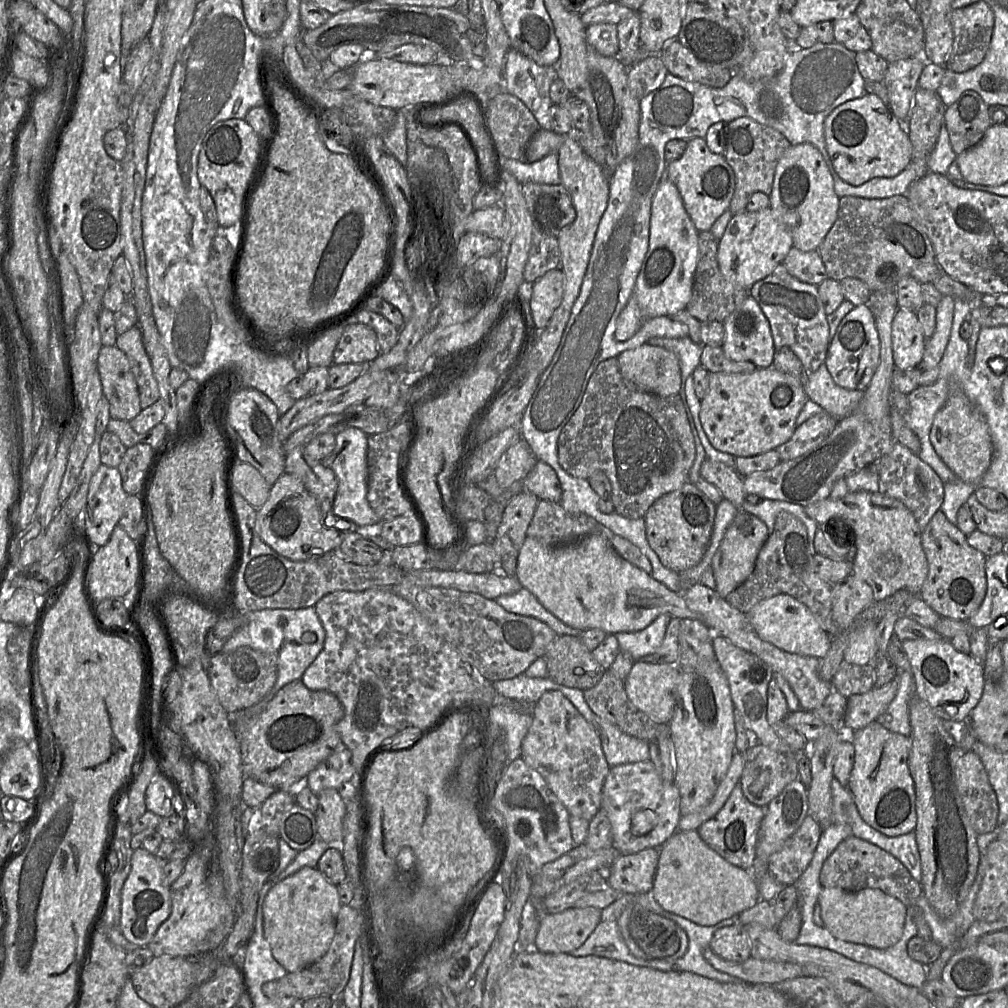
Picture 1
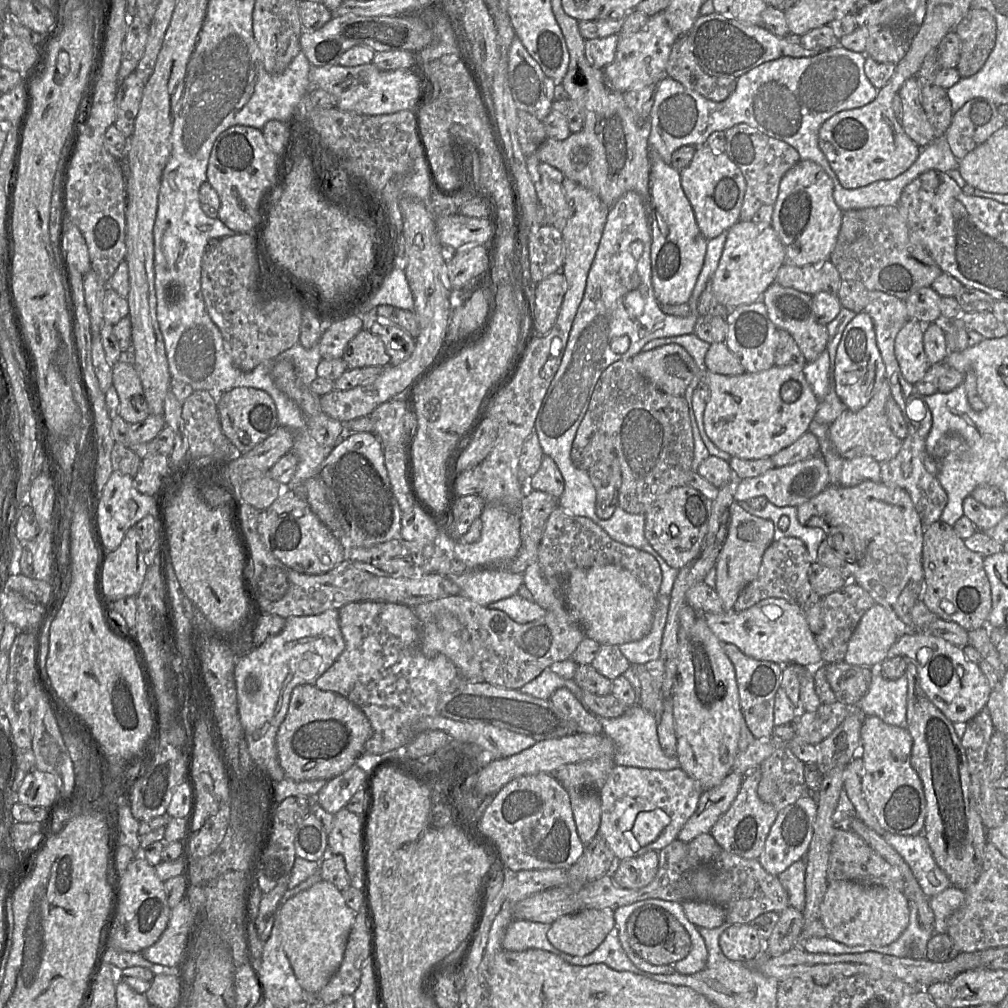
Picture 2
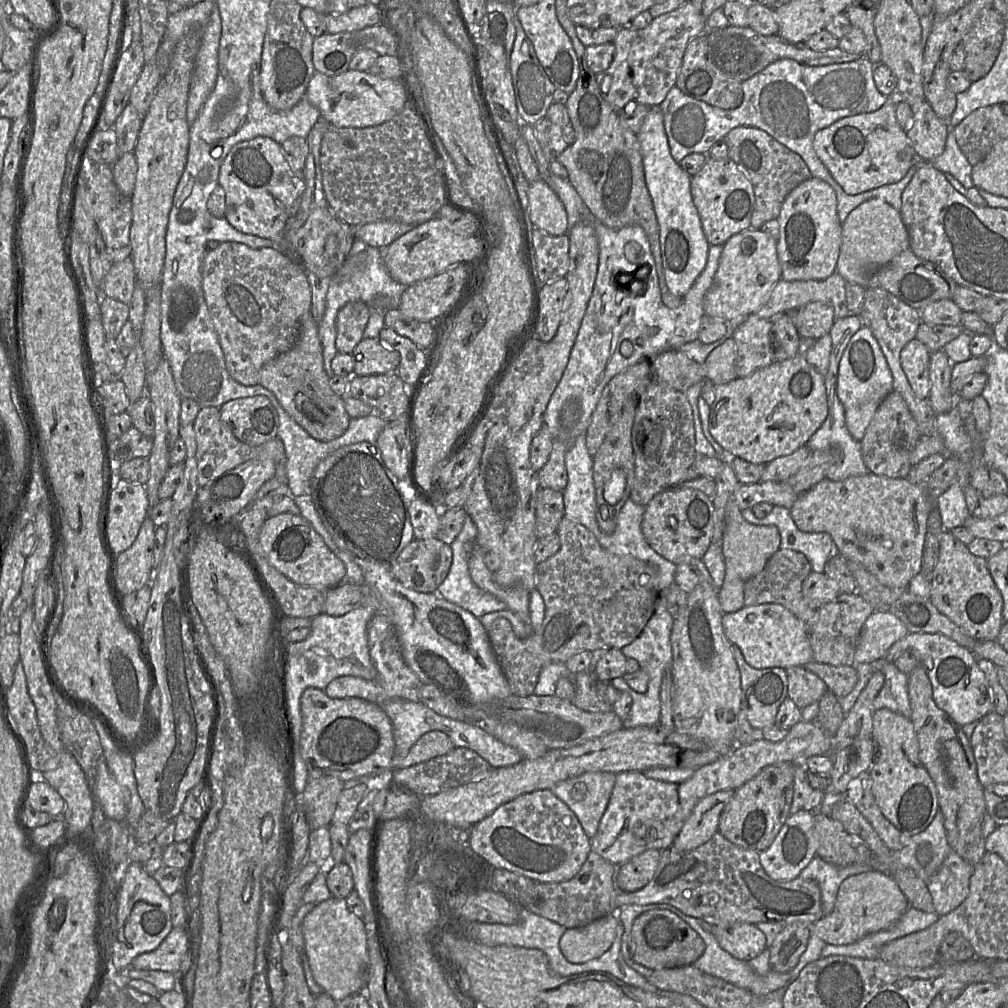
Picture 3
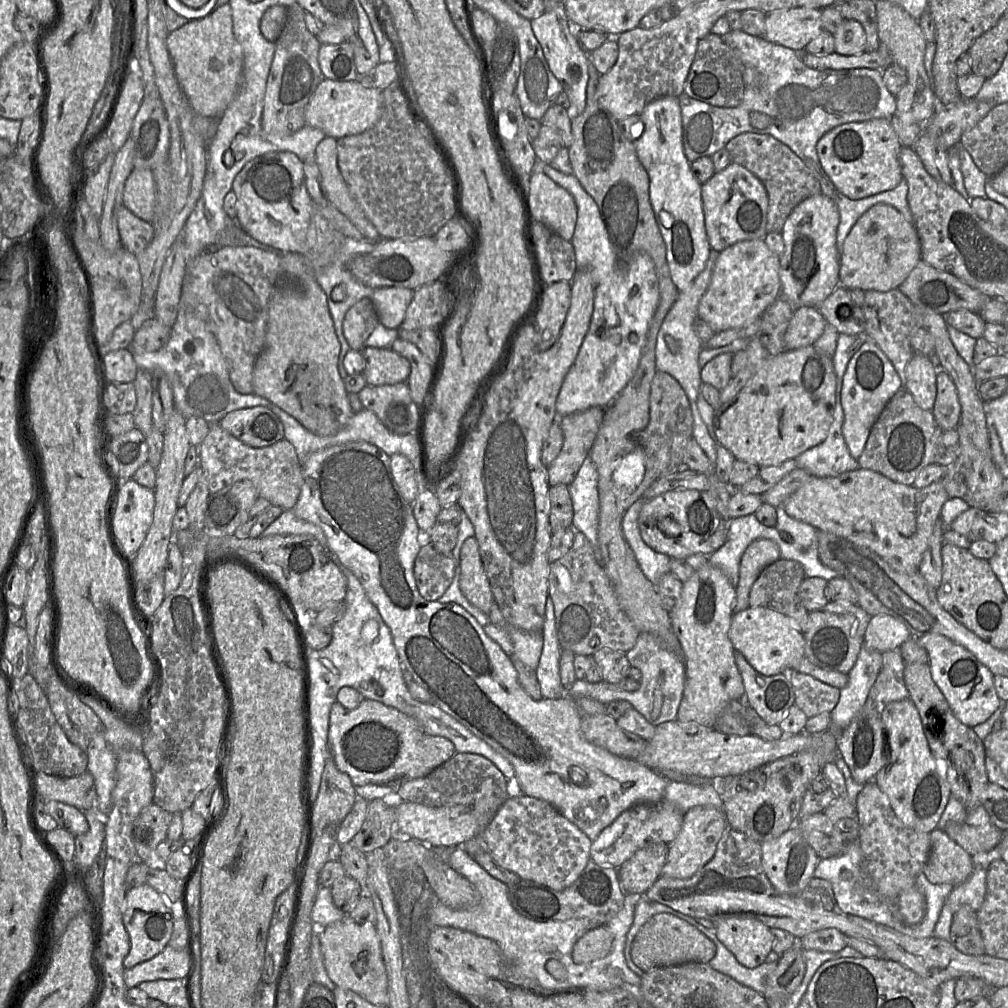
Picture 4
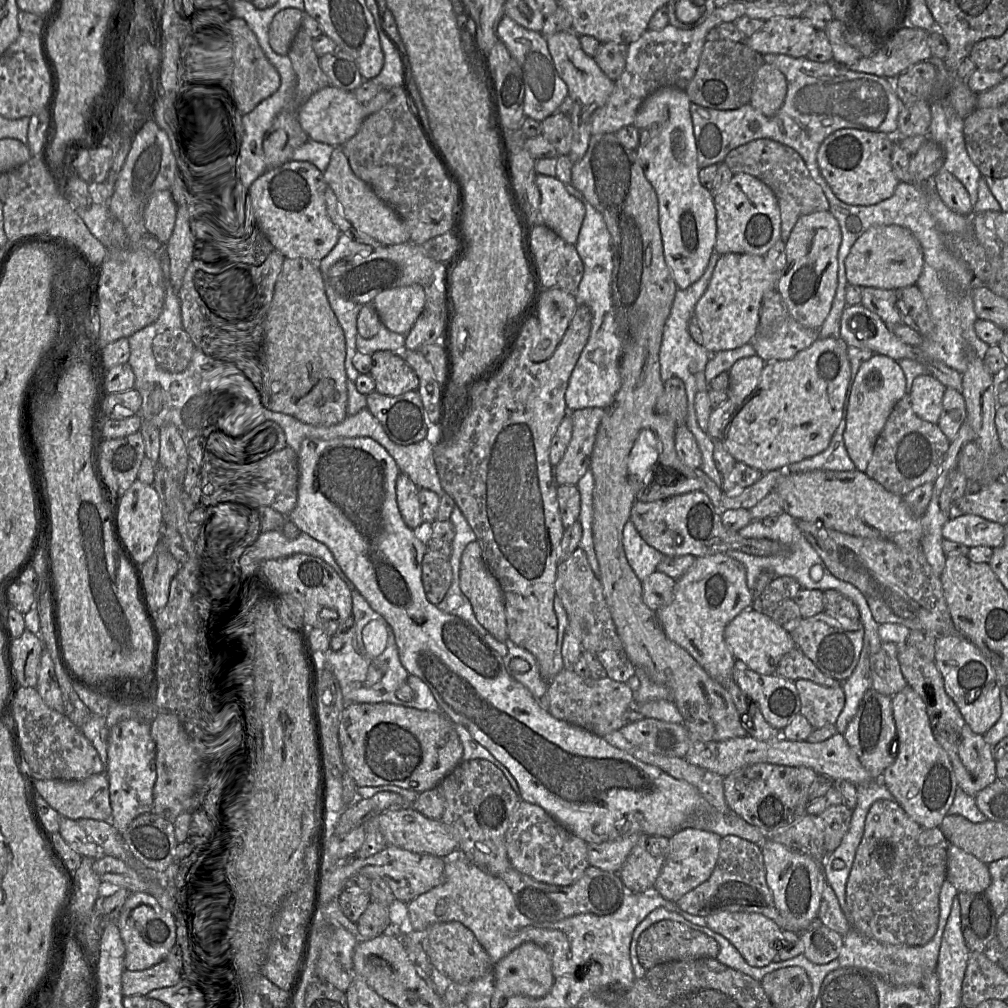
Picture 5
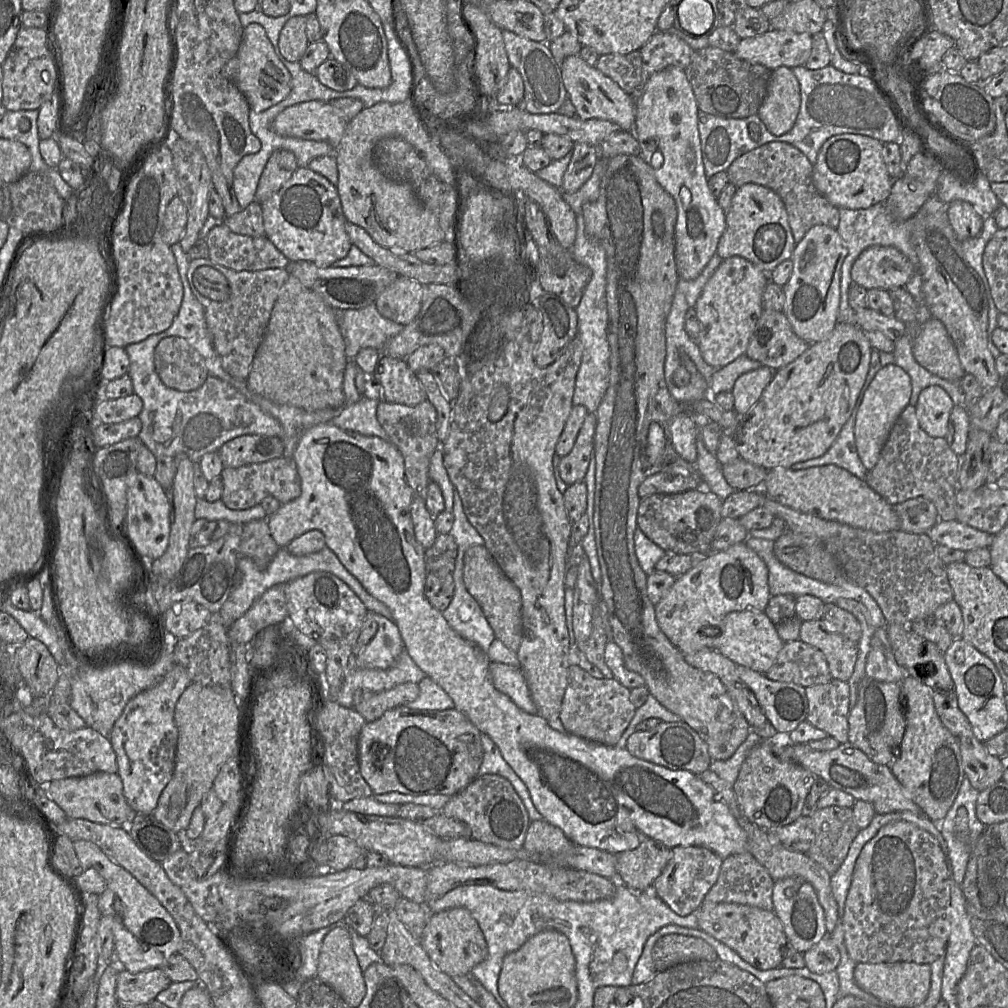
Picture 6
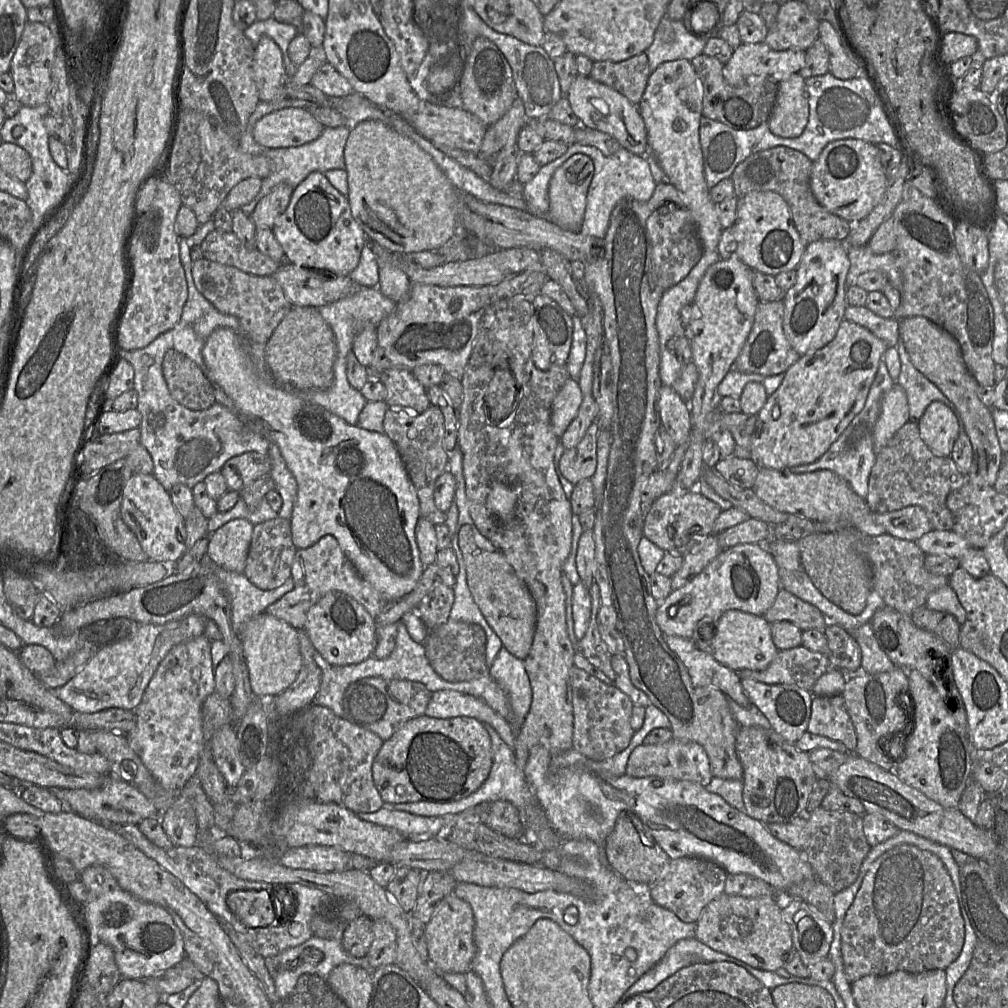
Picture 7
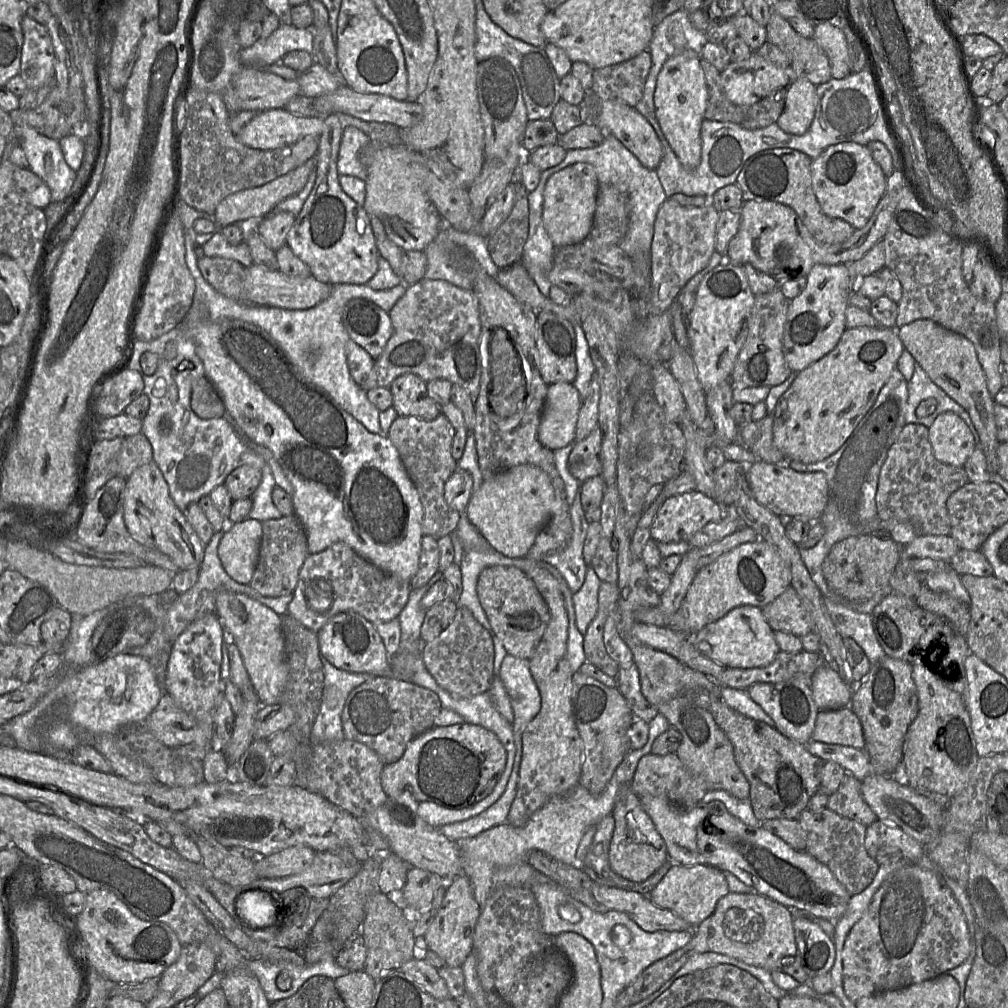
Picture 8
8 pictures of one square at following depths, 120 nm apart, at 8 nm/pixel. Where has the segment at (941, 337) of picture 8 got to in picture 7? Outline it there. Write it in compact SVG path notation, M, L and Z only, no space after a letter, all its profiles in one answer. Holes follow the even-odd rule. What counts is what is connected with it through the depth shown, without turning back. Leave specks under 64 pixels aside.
M923 316L900 320L899 337L914 367L935 384L960 412L973 449L972 465L966 480L978 486L992 487L997 479L1003 452L997 438L992 409L979 399L979 384L966 367L959 344L949 332Z

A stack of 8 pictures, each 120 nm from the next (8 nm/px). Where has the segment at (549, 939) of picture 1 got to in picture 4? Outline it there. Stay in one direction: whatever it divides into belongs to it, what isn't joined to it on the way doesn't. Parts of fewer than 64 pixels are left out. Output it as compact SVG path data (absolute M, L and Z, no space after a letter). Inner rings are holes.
M605 924L597 926L575 942L572 959L576 964L583 964L603 958L610 952L613 940L613 934Z

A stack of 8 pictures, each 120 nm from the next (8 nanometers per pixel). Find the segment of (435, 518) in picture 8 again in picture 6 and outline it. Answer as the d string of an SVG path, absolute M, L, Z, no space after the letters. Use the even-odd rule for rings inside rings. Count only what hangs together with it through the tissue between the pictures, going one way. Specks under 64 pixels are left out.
M379 400L377 406L377 420L404 458L405 477L413 490L414 496L424 499L429 485L429 465L434 452L440 448L436 432L437 412L427 400L415 406L388 403Z

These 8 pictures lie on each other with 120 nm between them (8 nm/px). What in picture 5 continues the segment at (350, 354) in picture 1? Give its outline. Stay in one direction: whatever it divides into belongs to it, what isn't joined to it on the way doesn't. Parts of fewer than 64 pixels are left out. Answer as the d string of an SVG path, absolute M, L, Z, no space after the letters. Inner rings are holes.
M376 351L371 354L369 376L375 382L375 391L387 396L399 396L417 391L419 381L414 370L400 352Z

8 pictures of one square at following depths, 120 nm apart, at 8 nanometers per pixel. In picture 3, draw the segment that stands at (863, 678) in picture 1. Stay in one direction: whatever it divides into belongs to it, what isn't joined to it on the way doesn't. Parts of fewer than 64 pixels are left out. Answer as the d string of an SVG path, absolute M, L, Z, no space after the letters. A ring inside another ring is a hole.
M811 661L804 666L808 671L825 682L828 690L838 698L849 694L857 683L855 666L832 666Z

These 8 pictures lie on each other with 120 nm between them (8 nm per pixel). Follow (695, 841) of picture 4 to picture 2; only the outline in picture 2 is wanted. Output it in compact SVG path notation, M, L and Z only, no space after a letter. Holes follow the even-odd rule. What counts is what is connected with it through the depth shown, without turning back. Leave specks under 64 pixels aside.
M730 771L719 785L705 790L696 811L681 828L677 839L689 843L701 834L710 833L713 825L735 800L743 777L737 772Z

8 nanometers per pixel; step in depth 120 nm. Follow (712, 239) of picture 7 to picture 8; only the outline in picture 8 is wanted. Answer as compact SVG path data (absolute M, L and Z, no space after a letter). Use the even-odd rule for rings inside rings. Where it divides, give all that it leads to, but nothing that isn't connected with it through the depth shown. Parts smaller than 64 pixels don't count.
M692 50L669 58L659 72L654 93L655 114L661 130L679 162L688 171L696 169L701 161L701 125L708 100L701 59L701 55Z

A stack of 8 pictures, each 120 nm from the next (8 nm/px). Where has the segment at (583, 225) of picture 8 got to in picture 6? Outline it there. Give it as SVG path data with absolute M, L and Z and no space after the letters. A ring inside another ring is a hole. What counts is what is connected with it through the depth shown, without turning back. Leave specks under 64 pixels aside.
M574 143L572 156L563 175L561 190L563 194L578 191L590 178L600 158L596 146L586 143Z

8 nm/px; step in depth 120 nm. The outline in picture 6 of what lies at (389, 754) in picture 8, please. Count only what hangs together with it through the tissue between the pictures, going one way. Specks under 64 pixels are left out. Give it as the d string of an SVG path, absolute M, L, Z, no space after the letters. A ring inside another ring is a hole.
M406 682L398 684L390 689L376 693L365 693L363 701L355 705L357 711L366 723L378 720L383 714L393 708L406 706L419 696L418 684Z

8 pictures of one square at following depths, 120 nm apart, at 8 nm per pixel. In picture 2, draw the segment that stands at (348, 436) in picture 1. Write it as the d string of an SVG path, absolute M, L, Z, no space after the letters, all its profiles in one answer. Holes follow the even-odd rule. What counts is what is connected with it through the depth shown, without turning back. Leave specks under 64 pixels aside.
M353 432L338 443L322 464L320 478L327 486L327 499L341 524L344 559L353 548L371 548L401 538L402 510L392 491L383 445L373 432Z

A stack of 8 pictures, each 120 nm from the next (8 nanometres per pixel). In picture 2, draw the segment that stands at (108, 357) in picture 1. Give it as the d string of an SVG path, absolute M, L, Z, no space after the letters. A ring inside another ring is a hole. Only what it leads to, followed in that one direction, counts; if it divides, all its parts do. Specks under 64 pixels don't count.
M119 361L112 366L113 387L119 396L119 412L127 423L136 424L150 416L150 409L133 363Z

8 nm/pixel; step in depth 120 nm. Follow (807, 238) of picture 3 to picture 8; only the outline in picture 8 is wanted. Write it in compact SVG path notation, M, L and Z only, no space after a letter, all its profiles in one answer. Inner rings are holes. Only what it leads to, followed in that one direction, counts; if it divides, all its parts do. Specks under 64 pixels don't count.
M816 264L806 276L805 289L790 300L788 316L783 334L783 352L785 361L792 372L798 373L832 351L838 344L846 327L846 309L850 296L858 291L859 277L854 275L847 264Z

